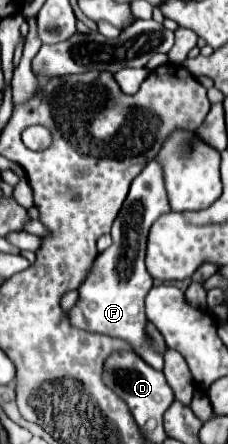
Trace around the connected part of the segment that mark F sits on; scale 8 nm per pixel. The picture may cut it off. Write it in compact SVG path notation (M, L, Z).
M153 159L133 179L131 191L113 223L113 243L107 247L107 253L97 255L93 267L87 273L87 279L77 289L77 303L67 311L69 323L81 327L83 331L129 341L139 357L153 369L163 369L163 353L155 353L151 349L145 333L145 295L153 287L153 279L145 269L145 245L153 221L167 211L171 211L171 207L167 203L163 171Z

